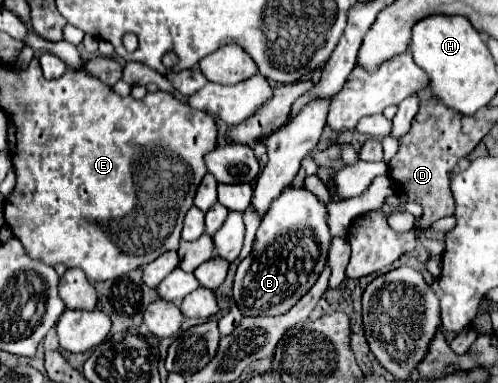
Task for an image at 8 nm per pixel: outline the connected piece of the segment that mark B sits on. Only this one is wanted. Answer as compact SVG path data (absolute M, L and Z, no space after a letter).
M286 188L262 218L250 256L238 264L234 278L234 300L238 308L248 316L286 314L314 286L318 274L324 270L330 240L326 206L306 188Z

